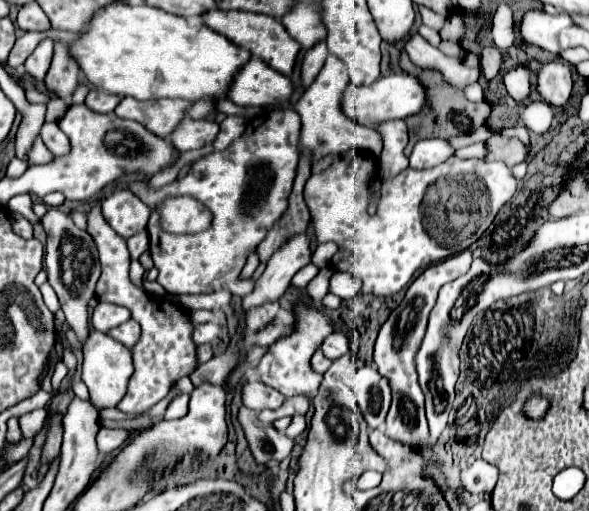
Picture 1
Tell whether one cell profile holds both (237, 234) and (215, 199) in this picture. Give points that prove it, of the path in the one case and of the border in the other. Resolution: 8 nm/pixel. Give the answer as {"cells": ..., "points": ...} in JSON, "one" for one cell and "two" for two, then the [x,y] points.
{"cells":"one","points":[[233,213]]}

